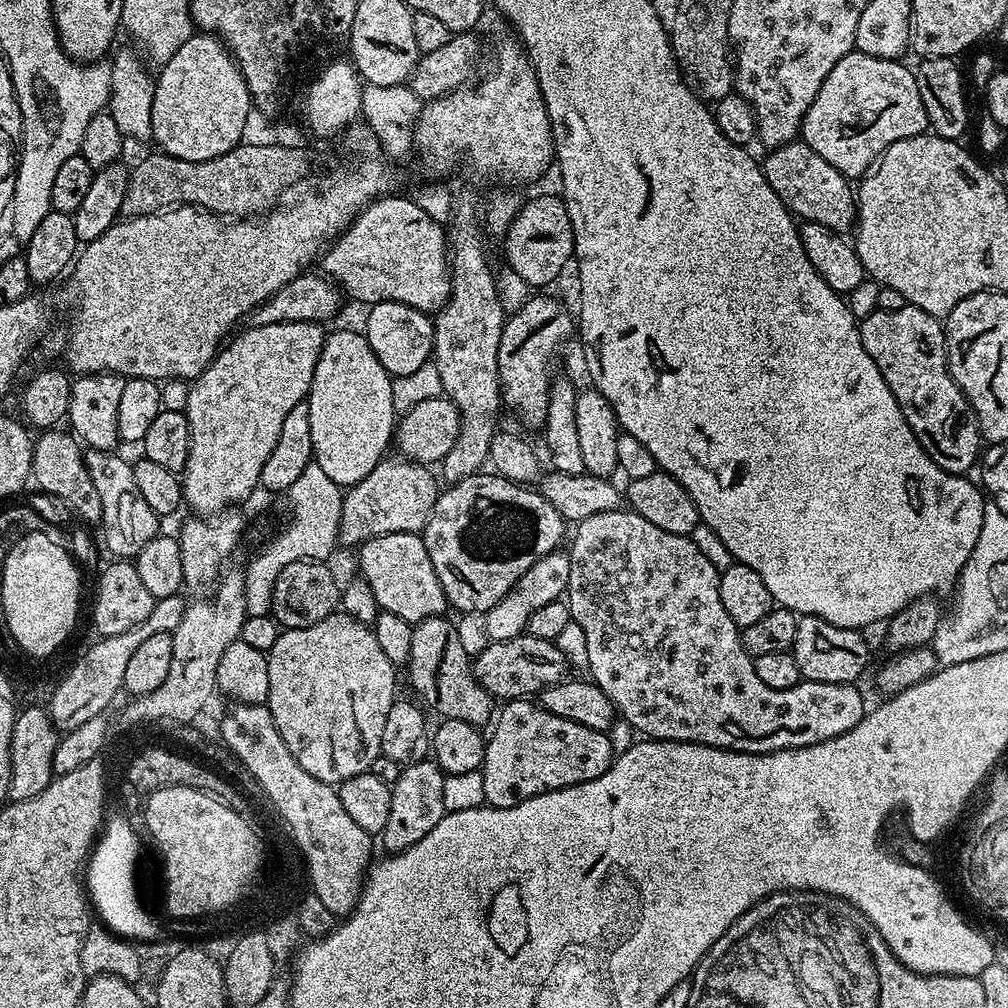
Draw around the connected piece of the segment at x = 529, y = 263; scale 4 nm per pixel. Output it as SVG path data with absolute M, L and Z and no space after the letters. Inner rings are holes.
M536 196L533 200L524 200L519 205L516 215L508 224L502 236L504 241L504 260L508 268L524 284L540 290L543 284L556 280L560 271L573 259L574 230L570 222L570 214L566 210L563 199L556 196Z

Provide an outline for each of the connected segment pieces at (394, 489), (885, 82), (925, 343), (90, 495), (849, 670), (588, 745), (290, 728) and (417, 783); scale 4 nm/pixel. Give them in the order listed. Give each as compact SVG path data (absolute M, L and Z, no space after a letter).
M385 458L381 460L379 464L374 466L374 470L370 474L366 474L366 478L362 478L362 482L351 485L343 493L339 531L339 543L341 545L353 544L353 546L359 546L364 541L372 540L375 536L381 536L382 534L423 533L428 515L432 513L432 507L438 495L436 480L428 473L431 471L425 465L417 464L416 461L407 458L395 459Z
M853 50L846 53L846 55L836 63L834 70L830 70L826 82L822 82L822 90L818 90L818 94L814 98L810 110L806 110L806 114L804 115L802 139L805 144L810 146L810 150L814 150L814 154L822 154L822 158L826 158L826 162L830 162L830 166L834 166L834 170L838 170L842 175L849 178L860 178L879 161L881 154L884 153L891 144L894 142L902 142L902 138L923 136L929 131L929 128L926 106L923 104L922 94L919 93L915 71L913 71L911 67L908 69L907 66L904 65L904 62L900 60L883 60L882 58L874 58L865 52Z
M907 304L902 310L875 310L859 321L862 346L874 358L874 366L886 378L890 394L898 402L910 430L937 464L963 474L982 456L982 437L976 415L968 399L948 373L948 348L944 344L944 324L926 310Z
M44 430L35 437L32 445L31 479L41 493L47 494L57 501L69 504L84 520L99 521L102 514L102 502L98 502L98 490L94 490L94 482L90 482L90 474L84 465L84 452L79 440L71 431Z
M800 616L791 653L798 662L801 677L814 682L856 684L868 664L868 644L864 635L863 631L834 626L817 616Z
M532 698L511 699L503 707L505 708L501 712L499 709L494 720L496 729L493 730L492 736L490 732L490 739L484 746L482 765L486 786L484 798L491 807L518 806L520 800L531 796L590 782L598 778L598 774L606 774L606 770L612 765L614 759L612 737L607 731L596 726L584 726L570 718L562 718L558 714L550 714L550 710L546 710Z
M337 610L309 628L281 631L266 655L270 670L270 694L266 707L278 734L282 734L282 742L286 742L298 766L302 766L306 774L314 774L314 778L333 786L369 771L372 761L381 756L382 728L398 696L397 665L392 664L382 646L378 646L375 631L343 610Z
M425 758L417 764L405 764L400 769L400 776L390 785L390 814L386 817L386 824L378 834L378 840L384 843L384 852L395 854L405 852L414 842L426 838L434 826L444 817L444 803L442 802L442 782L445 773L440 771L435 759Z

